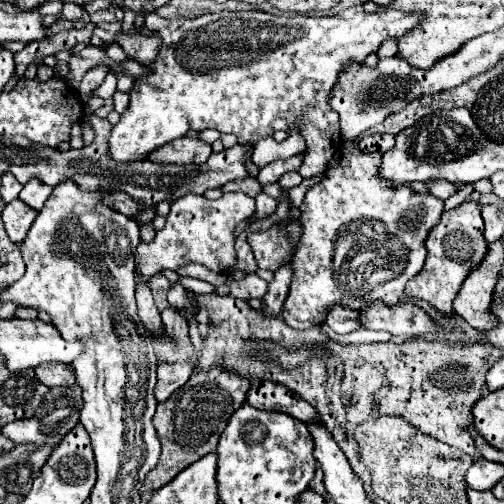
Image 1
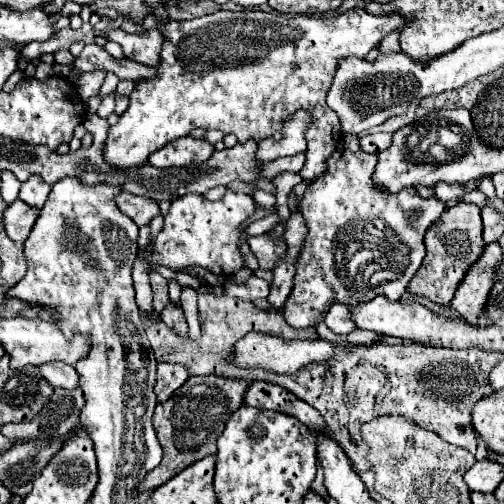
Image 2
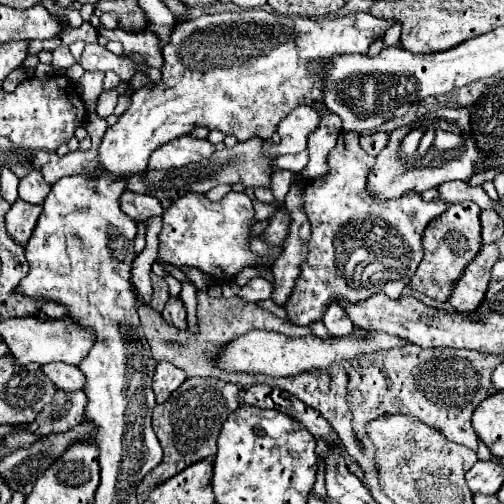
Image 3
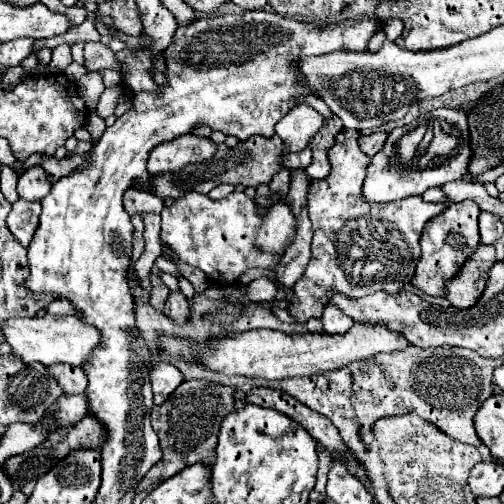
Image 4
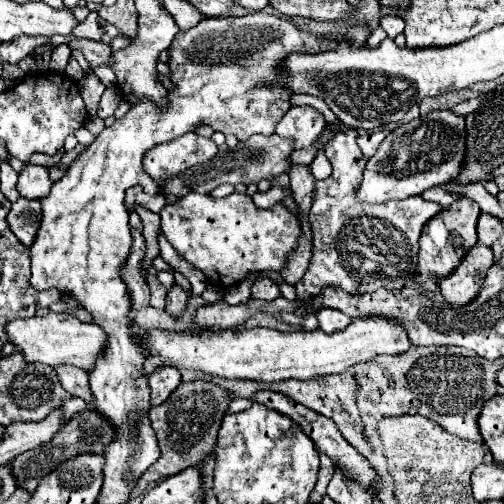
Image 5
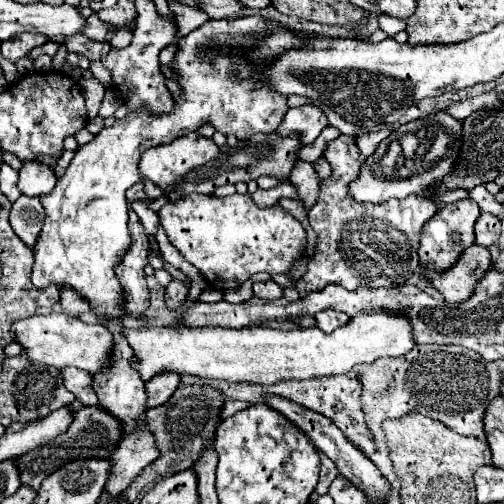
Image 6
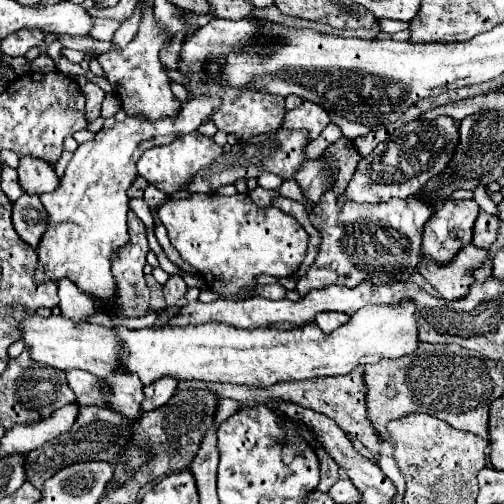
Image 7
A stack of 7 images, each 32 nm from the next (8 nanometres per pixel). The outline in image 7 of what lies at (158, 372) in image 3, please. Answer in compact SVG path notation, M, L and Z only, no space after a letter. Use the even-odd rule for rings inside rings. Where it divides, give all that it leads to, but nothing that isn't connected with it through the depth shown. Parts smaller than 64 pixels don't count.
M162 378L158 382L154 382L152 386L146 386L144 388L144 404L142 404L142 410L144 412L150 412L150 410L156 410L160 406L164 406L174 390L176 390L176 384L178 380L172 380L172 378Z

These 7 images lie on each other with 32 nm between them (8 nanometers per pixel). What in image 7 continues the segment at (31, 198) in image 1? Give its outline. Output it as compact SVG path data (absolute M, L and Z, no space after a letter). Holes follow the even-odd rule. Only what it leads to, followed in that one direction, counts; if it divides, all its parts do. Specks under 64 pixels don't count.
M22 156L18 164L20 186L28 194L42 194L54 192L60 186L60 176L56 174L54 166L32 156Z

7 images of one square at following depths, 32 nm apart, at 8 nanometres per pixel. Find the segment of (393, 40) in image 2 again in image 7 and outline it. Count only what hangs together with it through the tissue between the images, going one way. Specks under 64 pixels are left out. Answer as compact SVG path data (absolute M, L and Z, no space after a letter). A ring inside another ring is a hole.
M380 19L380 28L383 32L395 34L401 30L408 29L409 24L400 20Z

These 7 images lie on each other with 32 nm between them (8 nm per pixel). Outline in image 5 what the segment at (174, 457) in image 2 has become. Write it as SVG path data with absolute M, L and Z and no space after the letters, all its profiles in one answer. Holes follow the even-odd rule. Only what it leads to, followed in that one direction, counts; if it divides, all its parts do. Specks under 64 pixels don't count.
M196 380L190 384L182 384L182 394L180 388L176 388L164 404L150 408L148 416L152 430L156 432L162 456L160 460L156 460L156 464L152 464L152 468L148 468L148 472L144 472L144 476L140 476L136 488L132 488L132 498L140 496L150 482L158 482L166 476L200 464L214 450L220 422L228 410L228 400L228 390L212 386L204 380Z

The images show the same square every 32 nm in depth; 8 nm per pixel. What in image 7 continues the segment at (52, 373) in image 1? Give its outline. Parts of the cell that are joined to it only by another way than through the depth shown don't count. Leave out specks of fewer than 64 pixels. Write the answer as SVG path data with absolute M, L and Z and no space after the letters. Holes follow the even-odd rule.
M70 370L68 372L68 386L74 390L76 400L80 406L104 406L104 384L100 384L100 378L84 372L84 370Z

